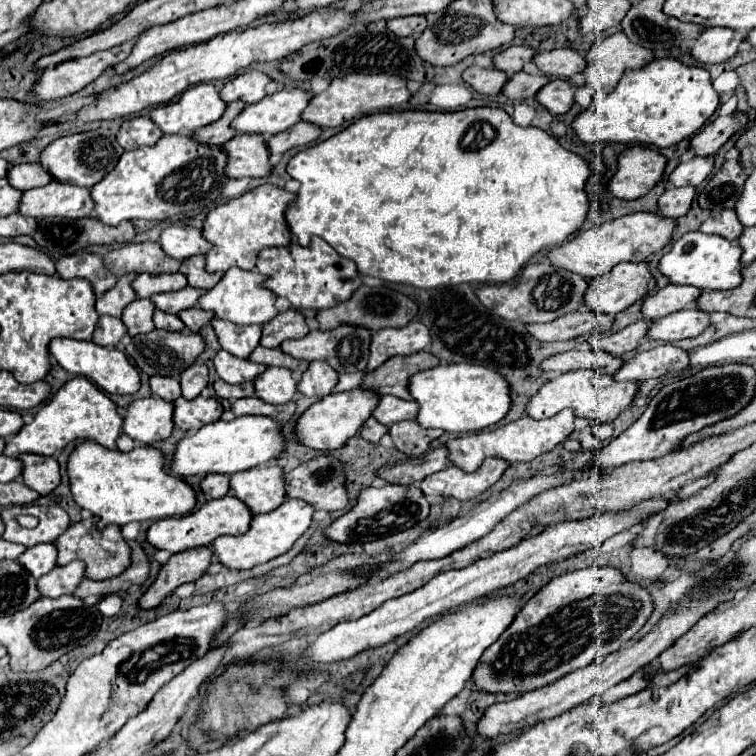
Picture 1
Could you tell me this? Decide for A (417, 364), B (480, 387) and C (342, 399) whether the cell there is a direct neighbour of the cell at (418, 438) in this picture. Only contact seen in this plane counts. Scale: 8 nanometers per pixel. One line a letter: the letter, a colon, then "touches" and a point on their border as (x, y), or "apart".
A: apart
B: touches (427, 428)
C: apart

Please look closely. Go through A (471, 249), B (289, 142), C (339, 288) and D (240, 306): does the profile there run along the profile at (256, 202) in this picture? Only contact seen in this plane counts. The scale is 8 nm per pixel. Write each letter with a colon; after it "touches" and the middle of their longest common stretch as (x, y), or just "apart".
A: touches (285, 219)
B: apart
C: touches (268, 247)
D: touches (238, 268)

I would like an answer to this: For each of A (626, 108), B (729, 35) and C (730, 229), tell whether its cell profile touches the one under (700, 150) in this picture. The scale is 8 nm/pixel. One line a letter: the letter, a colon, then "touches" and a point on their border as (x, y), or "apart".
A: touches (701, 128)
B: apart
C: apart

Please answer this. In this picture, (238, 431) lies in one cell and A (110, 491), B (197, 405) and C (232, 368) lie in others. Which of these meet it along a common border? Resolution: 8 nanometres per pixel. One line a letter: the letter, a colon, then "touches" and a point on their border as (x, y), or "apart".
A: touches (172, 473)
B: touches (203, 426)
C: apart

